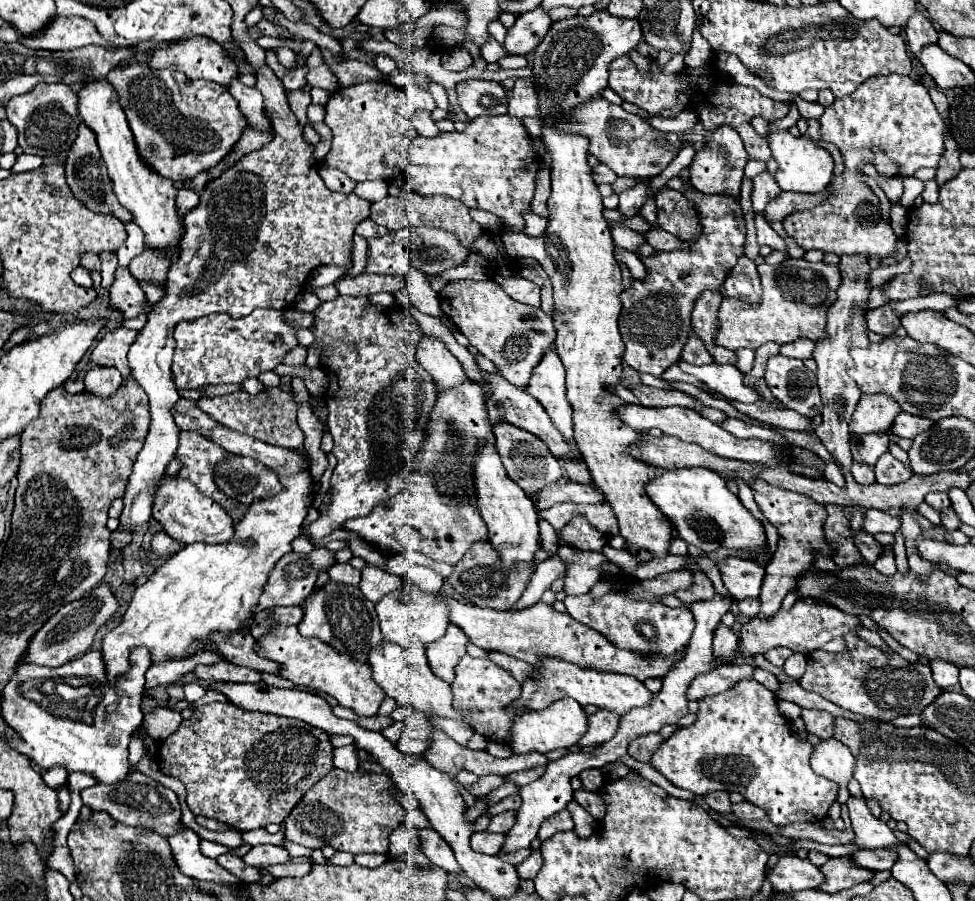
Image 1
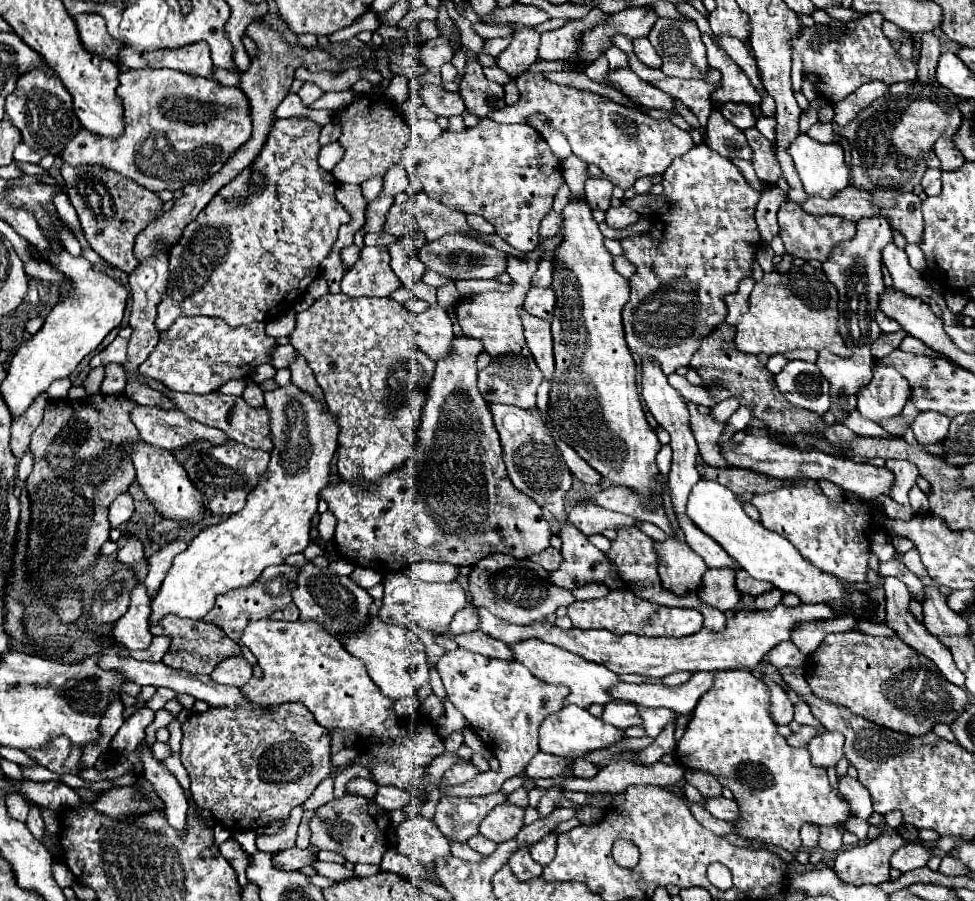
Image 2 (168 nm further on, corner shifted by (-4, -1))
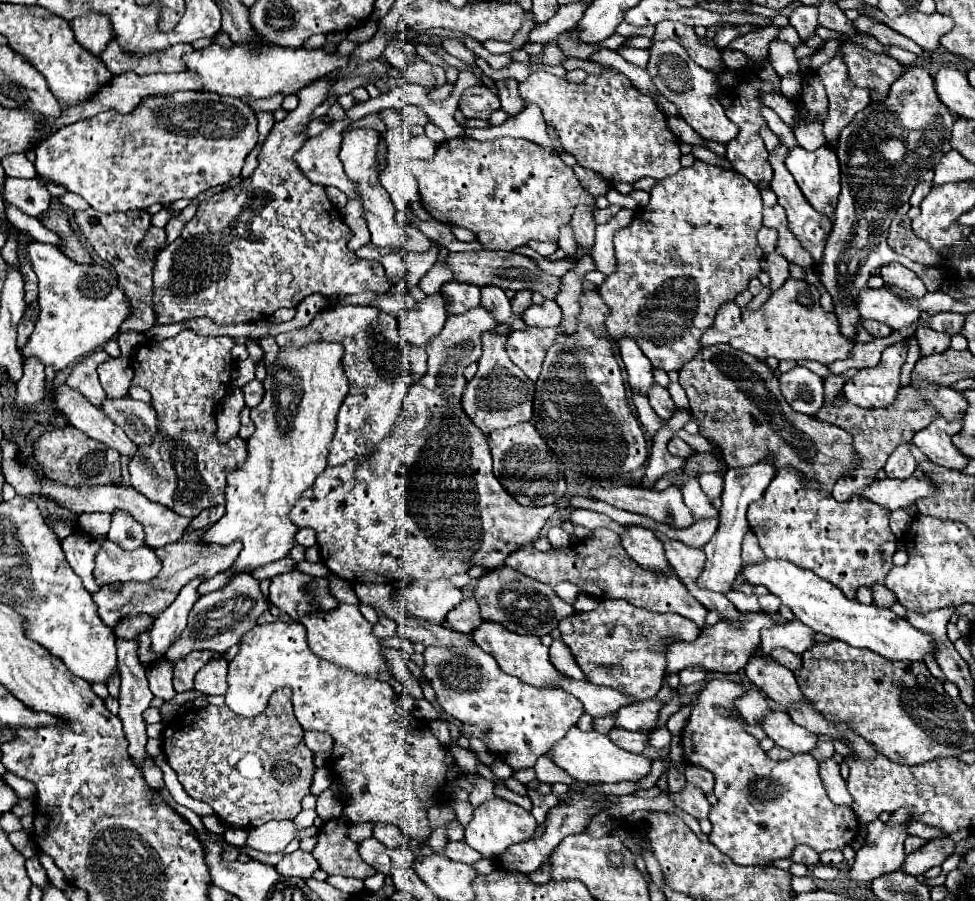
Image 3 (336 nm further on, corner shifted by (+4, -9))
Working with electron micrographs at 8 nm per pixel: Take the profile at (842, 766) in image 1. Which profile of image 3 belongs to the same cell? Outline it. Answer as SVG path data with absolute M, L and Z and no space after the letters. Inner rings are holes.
M772 711L770 715L762 717L760 727L776 747L788 749L792 753L810 753L818 741L816 735L810 735L810 731L798 727L786 711Z

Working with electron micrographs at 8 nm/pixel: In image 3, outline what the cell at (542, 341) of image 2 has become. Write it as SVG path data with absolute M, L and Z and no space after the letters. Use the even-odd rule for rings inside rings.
M488 285L488 287L482 287L480 291L482 291L482 307L486 307L488 311L492 311L494 317L500 323L512 323L514 329L524 327L522 319L514 319L512 309L510 309L510 299L506 297L506 293L500 287Z

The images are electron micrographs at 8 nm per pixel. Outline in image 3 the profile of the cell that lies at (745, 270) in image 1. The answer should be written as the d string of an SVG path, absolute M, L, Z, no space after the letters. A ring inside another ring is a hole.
M736 303L722 305L714 319L714 325L706 335L702 335L700 345L708 347L716 343L730 343L734 337L740 337L742 333L746 333L746 327L740 315L742 315L742 309Z

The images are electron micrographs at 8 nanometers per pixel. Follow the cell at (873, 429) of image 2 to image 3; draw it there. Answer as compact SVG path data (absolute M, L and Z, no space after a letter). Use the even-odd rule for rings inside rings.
M788 277L786 283L770 295L770 299L762 305L762 309L744 311L742 319L748 327L748 333L738 339L732 339L730 345L762 361L766 357L780 359L777 369L781 373L793 369L797 365L796 361L800 359L810 359L824 365L838 359L846 359L854 345L840 333L838 317L834 313L826 313L820 307L820 291L814 285L808 285L806 281L792 277ZM782 359L792 359L792 361L782 361Z

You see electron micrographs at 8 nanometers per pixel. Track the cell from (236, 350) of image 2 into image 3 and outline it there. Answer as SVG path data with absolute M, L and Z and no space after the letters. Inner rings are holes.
M184 329L176 337L164 341L144 341L142 347L130 357L134 379L132 385L144 387L152 395L152 407L158 415L158 433L148 445L140 445L134 459L128 463L130 485L142 493L146 499L160 503L178 515L196 517L200 511L224 505L224 489L226 475L232 471L242 459L246 459L246 443L240 437L232 437L222 443L216 439L216 407L218 399L224 397L232 387L232 369L234 361L230 357L230 349L234 347L232 337L200 337L190 329Z

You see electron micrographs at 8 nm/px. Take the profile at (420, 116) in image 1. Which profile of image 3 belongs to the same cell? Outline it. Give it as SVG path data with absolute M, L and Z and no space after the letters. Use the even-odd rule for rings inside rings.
M416 135L408 143L408 153L412 159L432 159L436 153L436 143L430 141L426 135Z

